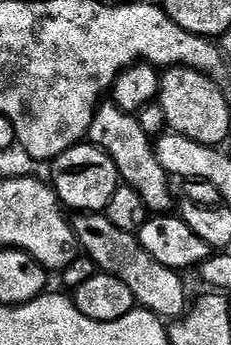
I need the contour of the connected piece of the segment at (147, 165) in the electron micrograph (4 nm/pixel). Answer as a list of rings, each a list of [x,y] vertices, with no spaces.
[[[110,100],[104,101],[93,116],[86,141],[110,156],[120,179],[134,188],[137,196],[141,196],[141,200],[145,200],[148,211],[167,212],[172,209],[170,186],[172,183],[169,181],[165,168],[161,168],[155,156],[153,138],[141,128],[136,115],[121,112],[121,108],[117,108]]]

